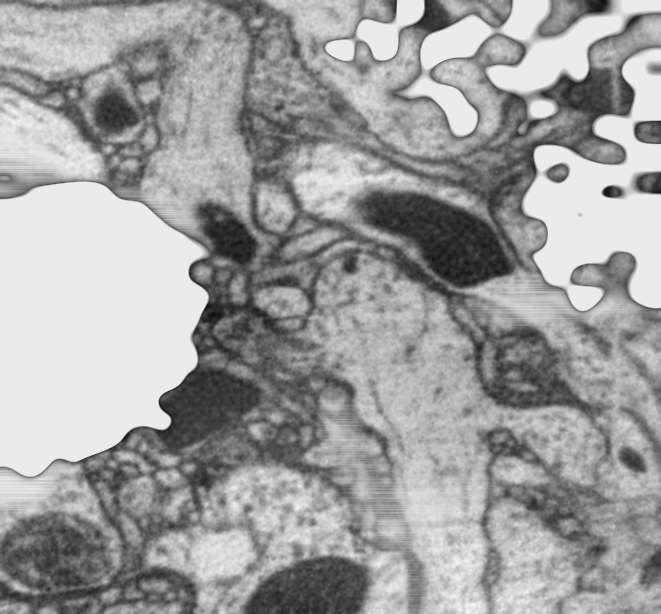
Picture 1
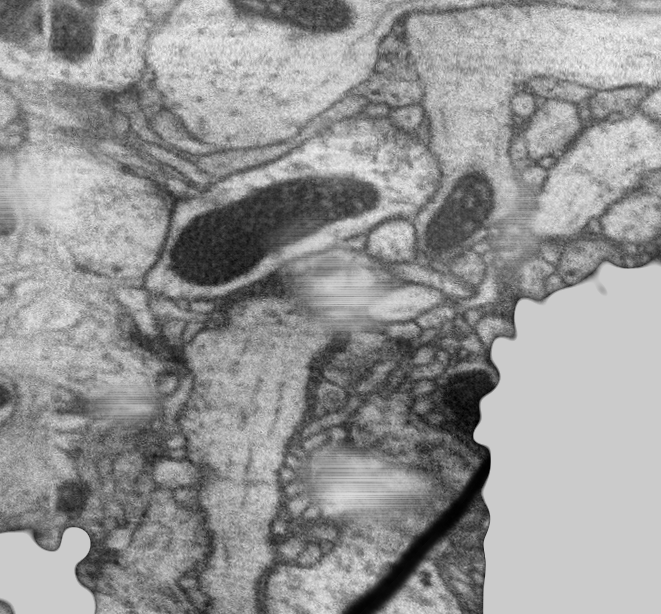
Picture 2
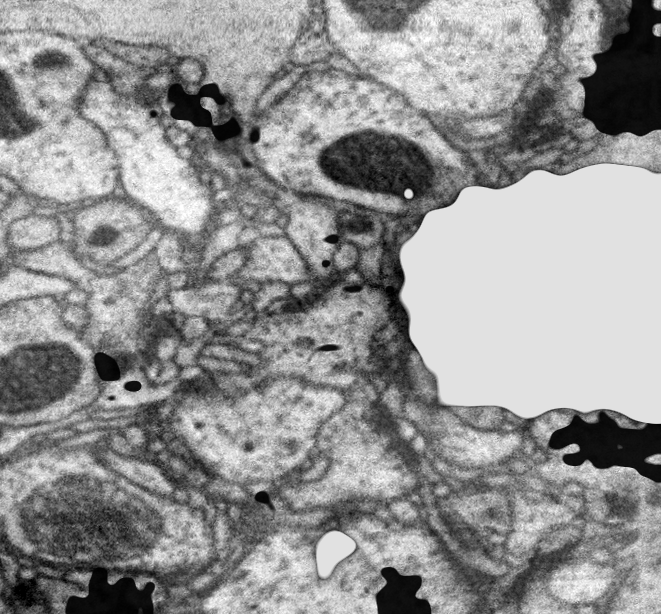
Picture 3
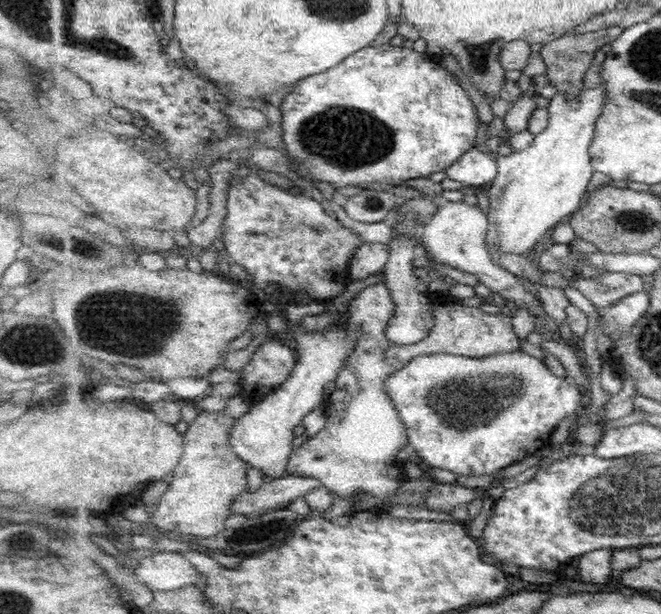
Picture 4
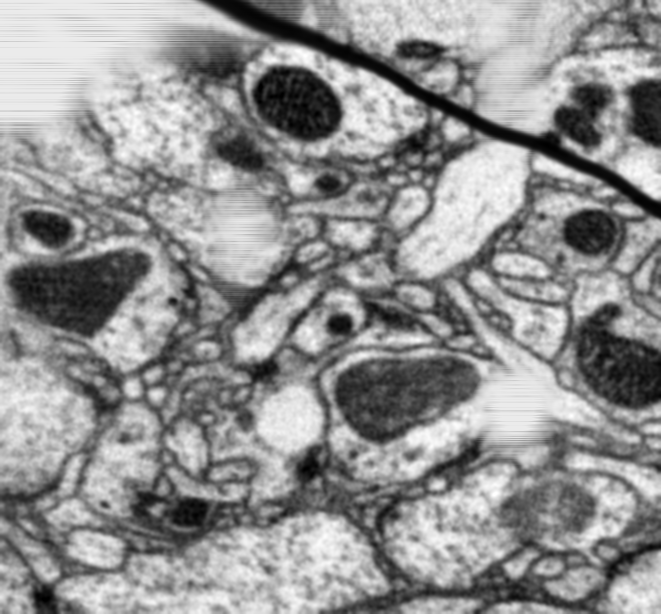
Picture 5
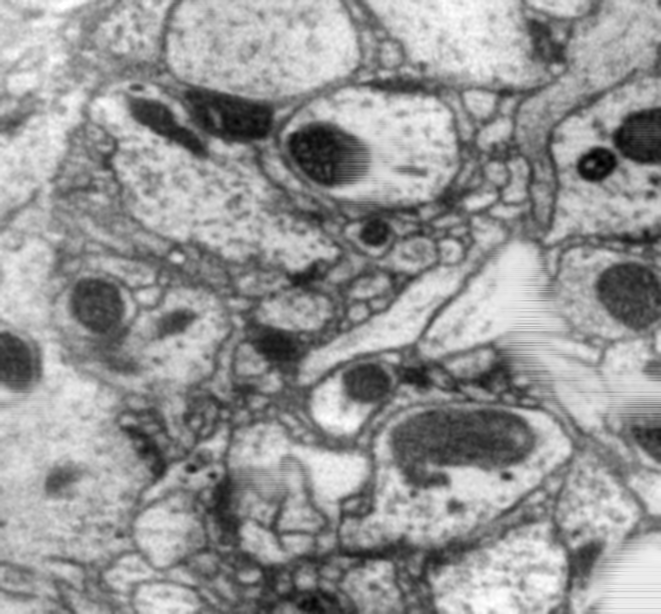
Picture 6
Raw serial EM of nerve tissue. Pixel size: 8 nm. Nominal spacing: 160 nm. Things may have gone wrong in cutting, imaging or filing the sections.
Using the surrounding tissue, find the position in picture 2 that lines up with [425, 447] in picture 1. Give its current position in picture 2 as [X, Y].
[242, 453]

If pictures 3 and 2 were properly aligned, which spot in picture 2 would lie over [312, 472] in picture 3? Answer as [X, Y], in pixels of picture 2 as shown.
[394, 513]

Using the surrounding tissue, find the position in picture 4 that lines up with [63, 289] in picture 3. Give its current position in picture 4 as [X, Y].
[655, 268]

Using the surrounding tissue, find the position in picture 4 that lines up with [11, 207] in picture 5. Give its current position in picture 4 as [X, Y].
[73, 243]

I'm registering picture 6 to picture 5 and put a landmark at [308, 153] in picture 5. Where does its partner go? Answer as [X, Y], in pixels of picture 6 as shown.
[345, 213]

